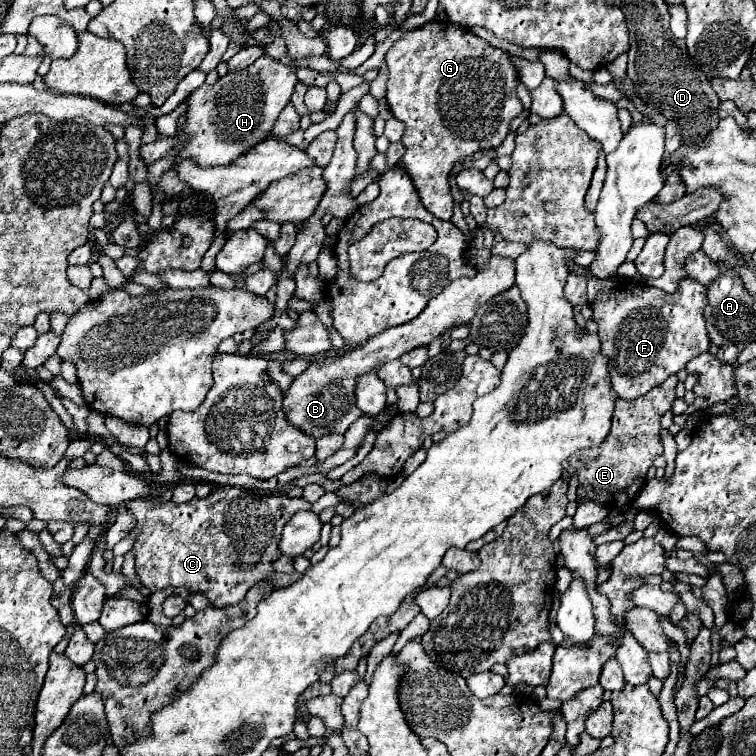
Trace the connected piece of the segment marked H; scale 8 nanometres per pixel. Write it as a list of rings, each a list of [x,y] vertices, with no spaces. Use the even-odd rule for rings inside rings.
[[[262,55],[248,69],[238,69],[232,73],[228,71],[224,77],[218,77],[214,85],[204,83],[198,89],[194,89],[186,99],[186,113],[184,113],[186,121],[182,129],[178,129],[176,135],[172,137],[158,133],[154,143],[144,143],[140,147],[142,159],[146,161],[146,165],[152,165],[158,159],[166,157],[172,149],[176,149],[178,137],[184,137],[184,143],[178,149],[172,167],[164,171],[162,177],[158,179],[158,189],[164,193],[164,199],[178,197],[184,191],[190,193],[188,185],[180,181],[176,175],[176,169],[182,161],[190,159],[196,165],[206,165],[206,167],[230,165],[240,155],[248,153],[254,145],[264,141],[270,135],[280,111],[290,103],[290,95],[294,91],[296,81],[298,79],[294,67],[282,65],[280,61]]]

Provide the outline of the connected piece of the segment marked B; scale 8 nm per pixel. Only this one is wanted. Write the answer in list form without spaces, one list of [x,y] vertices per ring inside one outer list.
[[[492,255],[492,261],[488,261],[488,267],[484,271],[478,271],[478,275],[472,279],[462,277],[462,279],[452,281],[410,323],[404,323],[400,327],[390,327],[370,337],[364,345],[340,353],[340,357],[334,361],[326,361],[326,359],[322,359],[320,363],[312,361],[302,375],[294,377],[290,389],[284,393],[282,407],[284,407],[286,419],[294,427],[298,427],[302,433],[314,439],[330,435],[330,433],[346,433],[346,429],[358,417],[362,417],[362,411],[356,407],[356,377],[358,375],[378,371],[384,363],[398,359],[400,355],[416,347],[430,345],[438,335],[446,333],[450,327],[472,321],[480,305],[484,305],[488,299],[502,293],[504,289],[510,289],[512,285],[514,285],[514,261]]]

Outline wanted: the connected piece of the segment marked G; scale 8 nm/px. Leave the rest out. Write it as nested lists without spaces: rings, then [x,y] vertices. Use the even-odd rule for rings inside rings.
[[[430,21],[418,29],[408,31],[390,47],[386,53],[386,63],[390,77],[385,99],[392,115],[406,125],[402,135],[406,153],[402,155],[398,167],[410,175],[424,207],[434,217],[450,221],[452,195],[448,187],[448,175],[452,171],[452,163],[456,163],[462,155],[494,149],[506,139],[512,119],[522,113],[522,101],[516,95],[516,87],[520,83],[518,69],[512,63],[508,51],[488,45],[470,29],[464,29],[452,21]]]

